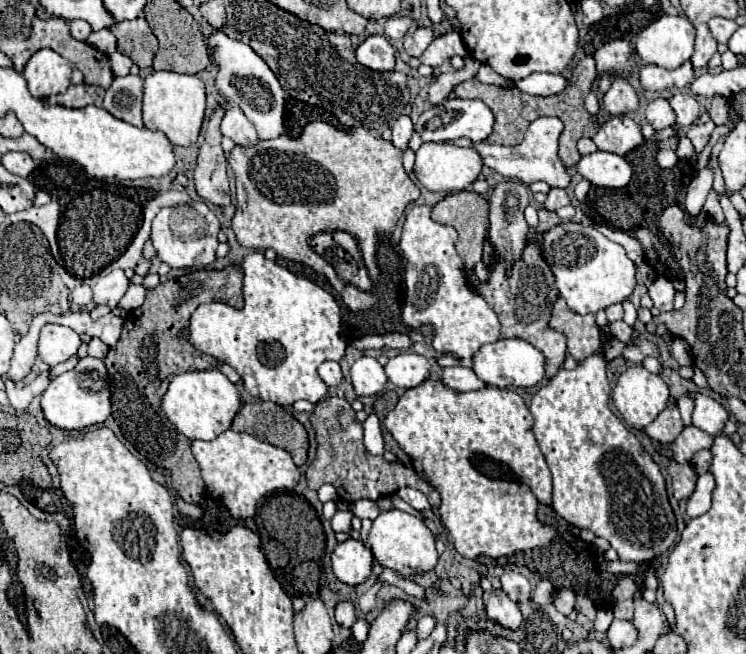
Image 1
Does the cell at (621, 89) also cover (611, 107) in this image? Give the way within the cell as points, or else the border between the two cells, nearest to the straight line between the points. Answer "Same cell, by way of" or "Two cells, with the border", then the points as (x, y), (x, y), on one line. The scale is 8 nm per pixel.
Same cell, by way of (623, 100)

